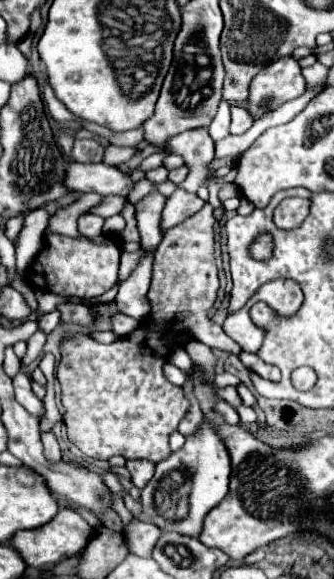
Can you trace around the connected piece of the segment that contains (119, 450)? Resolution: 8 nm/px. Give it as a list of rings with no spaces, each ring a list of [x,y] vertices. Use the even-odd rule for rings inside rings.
[[[206,202],[199,212],[183,220],[181,224],[165,230],[165,236],[155,250],[155,262],[153,262],[153,280],[149,288],[149,302],[151,302],[151,314],[139,324],[135,332],[121,338],[115,344],[101,344],[89,336],[77,336],[73,340],[67,340],[63,344],[63,358],[57,368],[57,380],[63,390],[63,406],[65,416],[63,422],[67,426],[69,440],[87,456],[97,460],[109,460],[111,456],[123,456],[125,460],[133,458],[147,458],[151,462],[161,462],[169,458],[169,434],[177,430],[179,420],[185,416],[189,402],[183,396],[183,390],[179,386],[169,384],[163,378],[163,364],[169,356],[169,342],[163,340],[163,334],[187,334],[189,338],[195,338],[209,348],[219,348],[231,354],[239,354],[241,346],[233,342],[219,324],[213,324],[209,320],[207,310],[213,306],[219,278],[217,278],[217,266],[213,258],[213,208]]]

